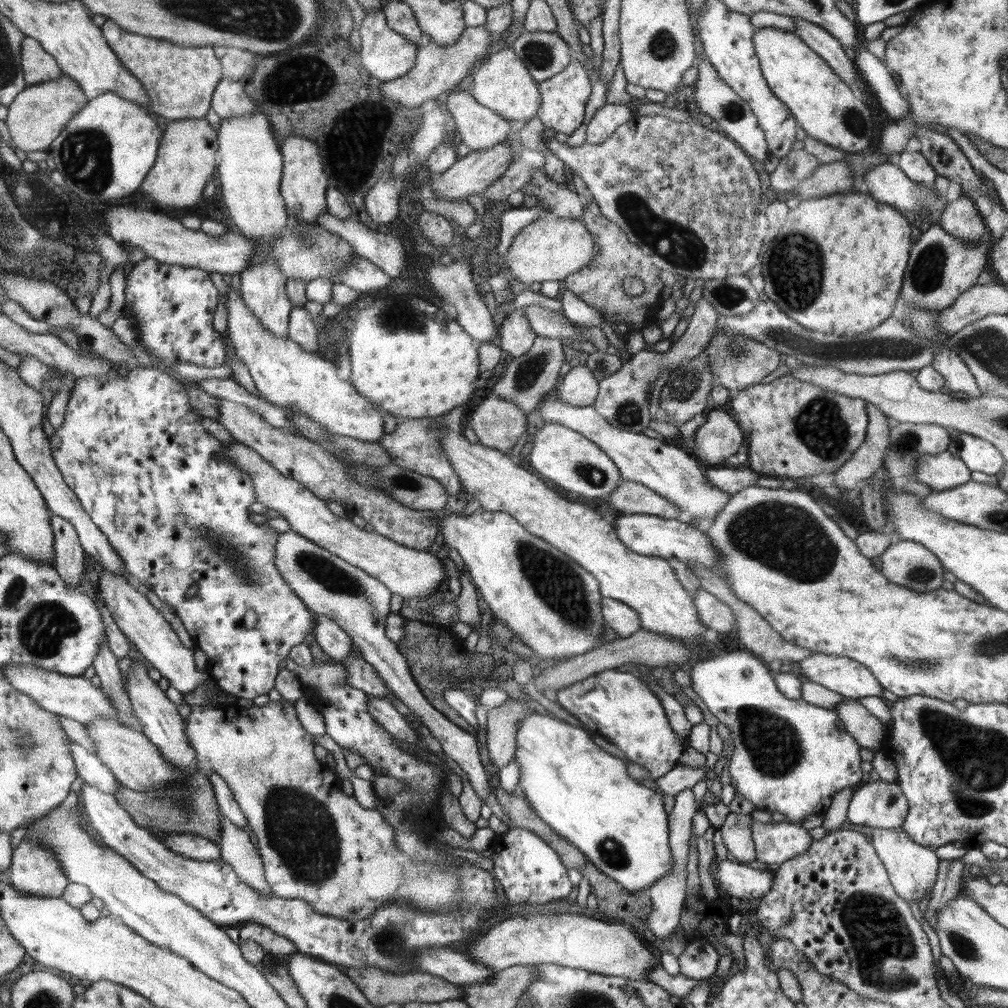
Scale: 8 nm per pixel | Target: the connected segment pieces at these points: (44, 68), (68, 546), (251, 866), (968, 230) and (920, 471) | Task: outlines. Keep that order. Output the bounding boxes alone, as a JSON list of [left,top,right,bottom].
[[21,37,63,85],[50,515,85,588],[220,813,270,895],[939,196,988,244],[912,450,971,490]]

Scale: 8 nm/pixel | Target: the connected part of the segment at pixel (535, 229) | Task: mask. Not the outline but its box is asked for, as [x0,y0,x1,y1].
[499,213,599,286]

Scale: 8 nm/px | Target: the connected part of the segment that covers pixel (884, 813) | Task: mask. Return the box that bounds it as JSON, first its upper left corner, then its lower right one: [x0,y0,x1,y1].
[847,780,908,829]

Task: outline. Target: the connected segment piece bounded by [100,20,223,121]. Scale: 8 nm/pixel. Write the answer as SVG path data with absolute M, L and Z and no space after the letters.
M112 20L100 28L118 60L142 83L152 110L168 121L204 119L211 107L216 85L223 77L223 68L212 48L180 48L166 40L136 36L118 28Z

